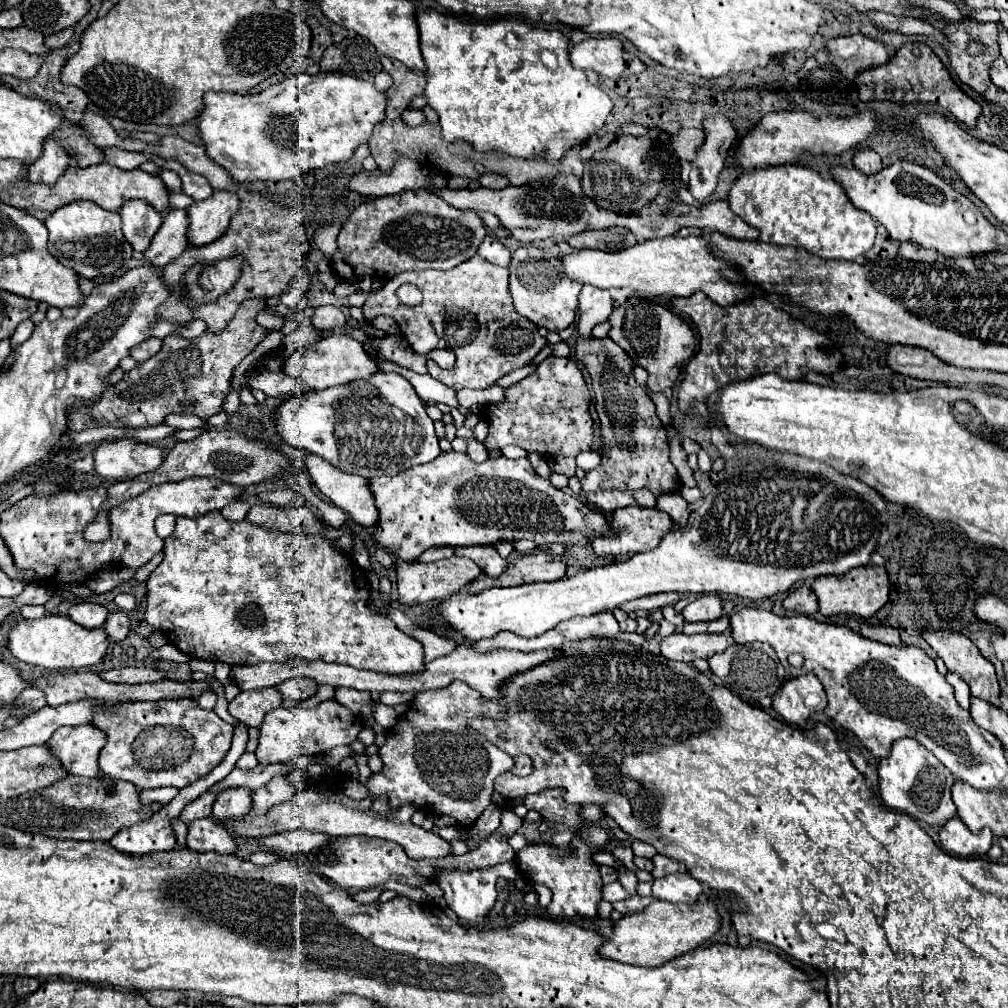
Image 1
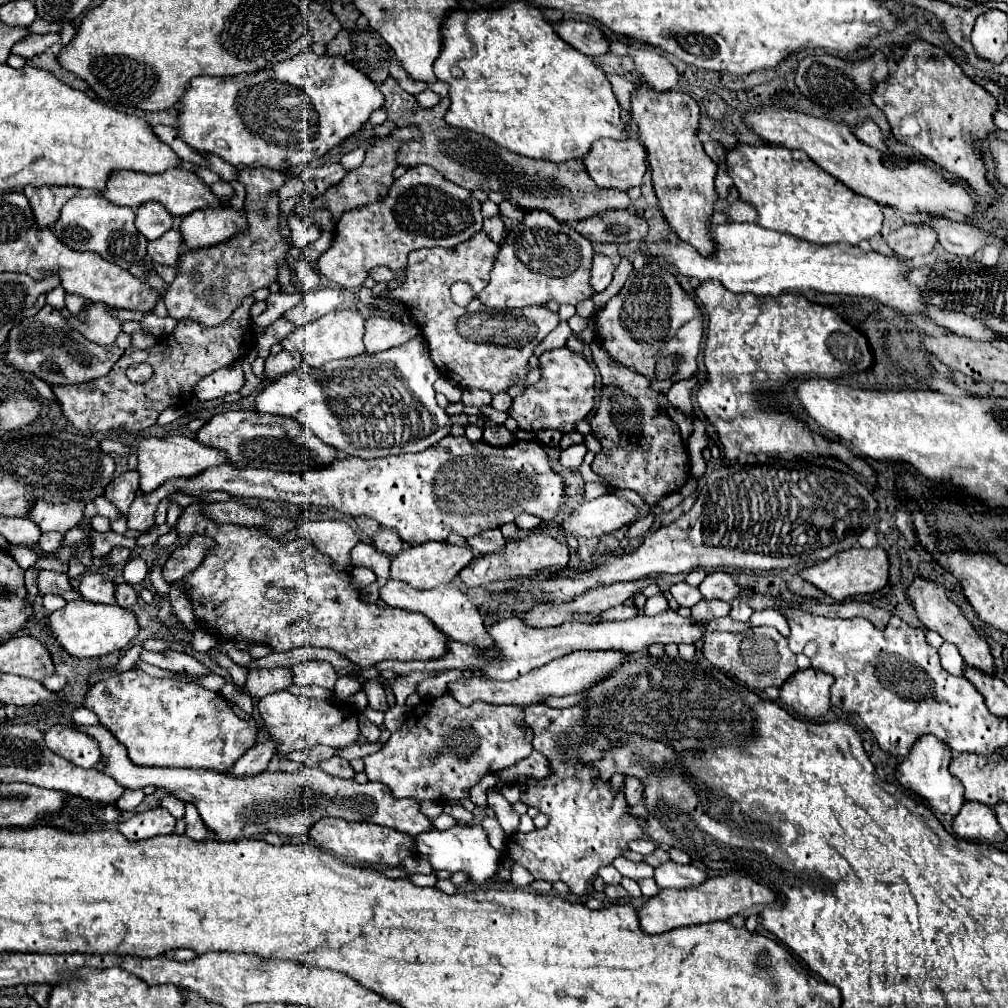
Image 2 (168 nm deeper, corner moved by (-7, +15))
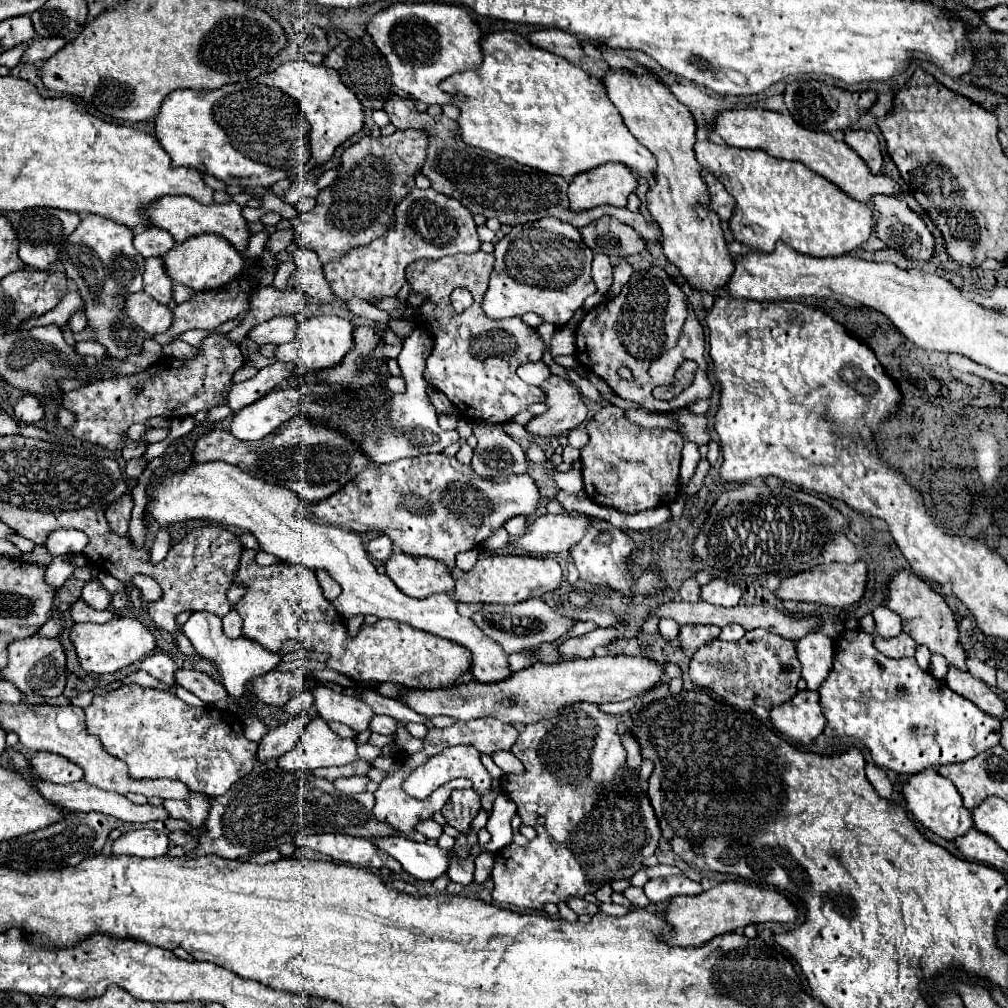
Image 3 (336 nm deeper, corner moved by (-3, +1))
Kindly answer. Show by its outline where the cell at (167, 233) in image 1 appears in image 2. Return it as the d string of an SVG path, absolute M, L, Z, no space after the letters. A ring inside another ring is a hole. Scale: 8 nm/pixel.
M171 229L169 233L161 235L155 241L149 241L147 245L147 255L155 265L177 265L179 255L181 255L181 235L177 229Z

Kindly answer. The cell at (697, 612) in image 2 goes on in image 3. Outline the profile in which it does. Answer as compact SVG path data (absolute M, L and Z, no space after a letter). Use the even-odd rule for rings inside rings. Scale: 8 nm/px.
M683 625L677 639L679 639L679 645L683 649L697 651L705 643L719 637L719 633L721 633L721 629L715 625Z

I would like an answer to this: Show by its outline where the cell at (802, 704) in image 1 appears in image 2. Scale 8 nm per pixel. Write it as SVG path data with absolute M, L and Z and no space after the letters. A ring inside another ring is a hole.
M815 669L797 671L779 691L779 699L785 707L793 709L805 719L817 719L825 715L829 705L829 689L833 685L833 677L829 673L821 673Z

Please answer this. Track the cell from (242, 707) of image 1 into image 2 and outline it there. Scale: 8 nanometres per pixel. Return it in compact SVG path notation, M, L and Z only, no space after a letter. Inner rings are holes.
M275 667L275 669L249 669L247 677L247 691L251 697L265 697L275 691L283 691L293 683L293 673L289 667Z

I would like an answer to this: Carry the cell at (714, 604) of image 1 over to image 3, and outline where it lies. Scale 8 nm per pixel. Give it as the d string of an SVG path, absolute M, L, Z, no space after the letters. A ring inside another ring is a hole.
M711 579L701 589L701 599L721 607L735 607L741 599L741 589L725 579Z

